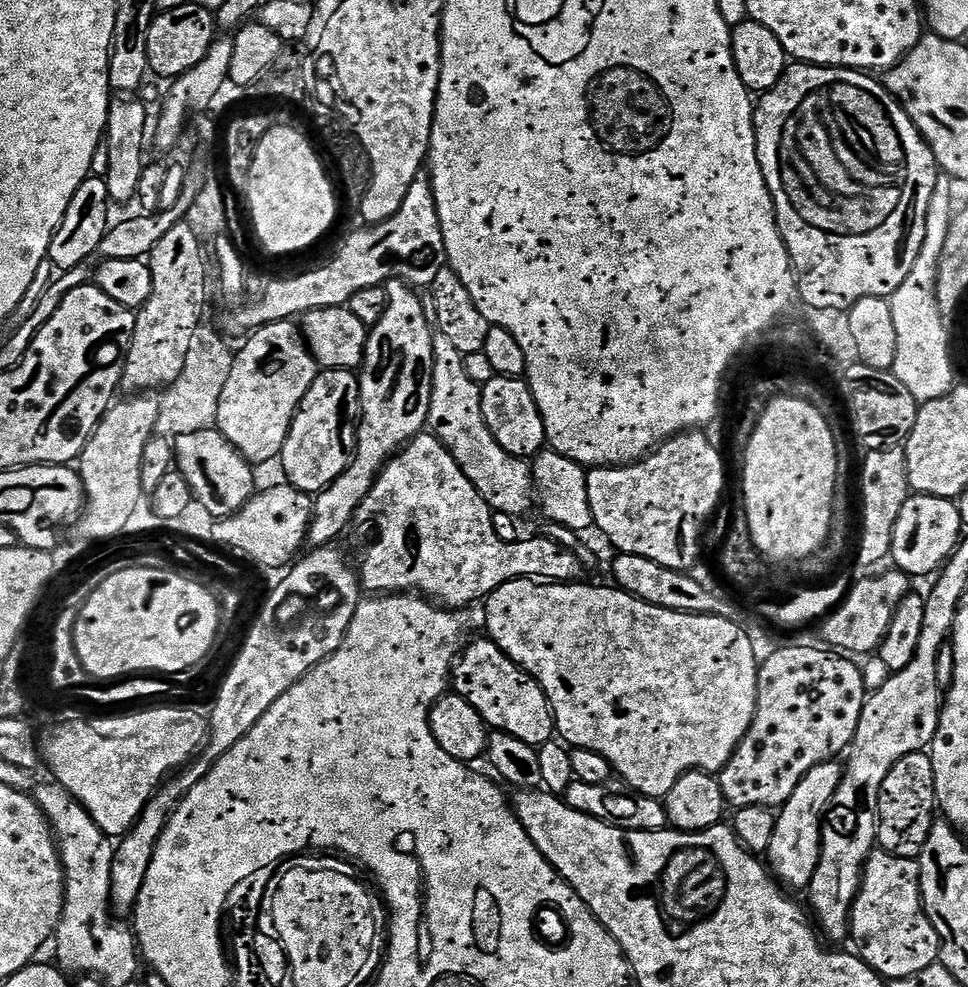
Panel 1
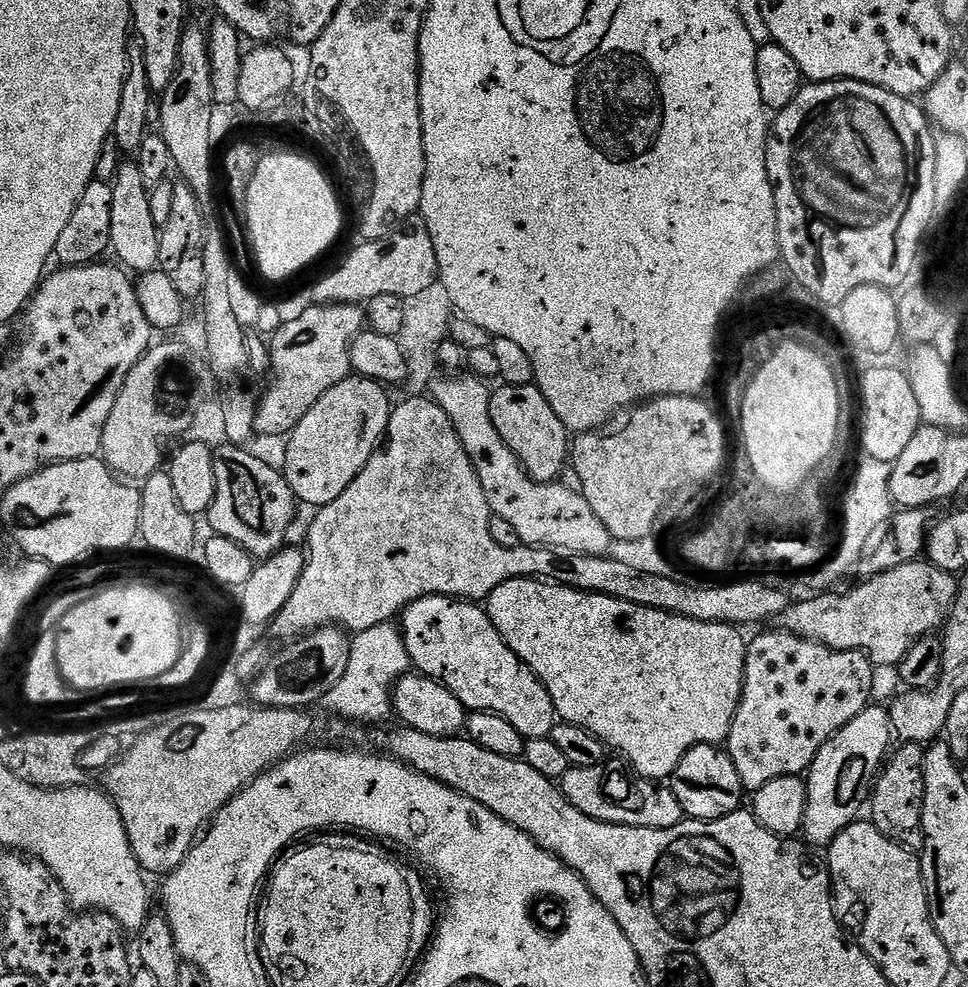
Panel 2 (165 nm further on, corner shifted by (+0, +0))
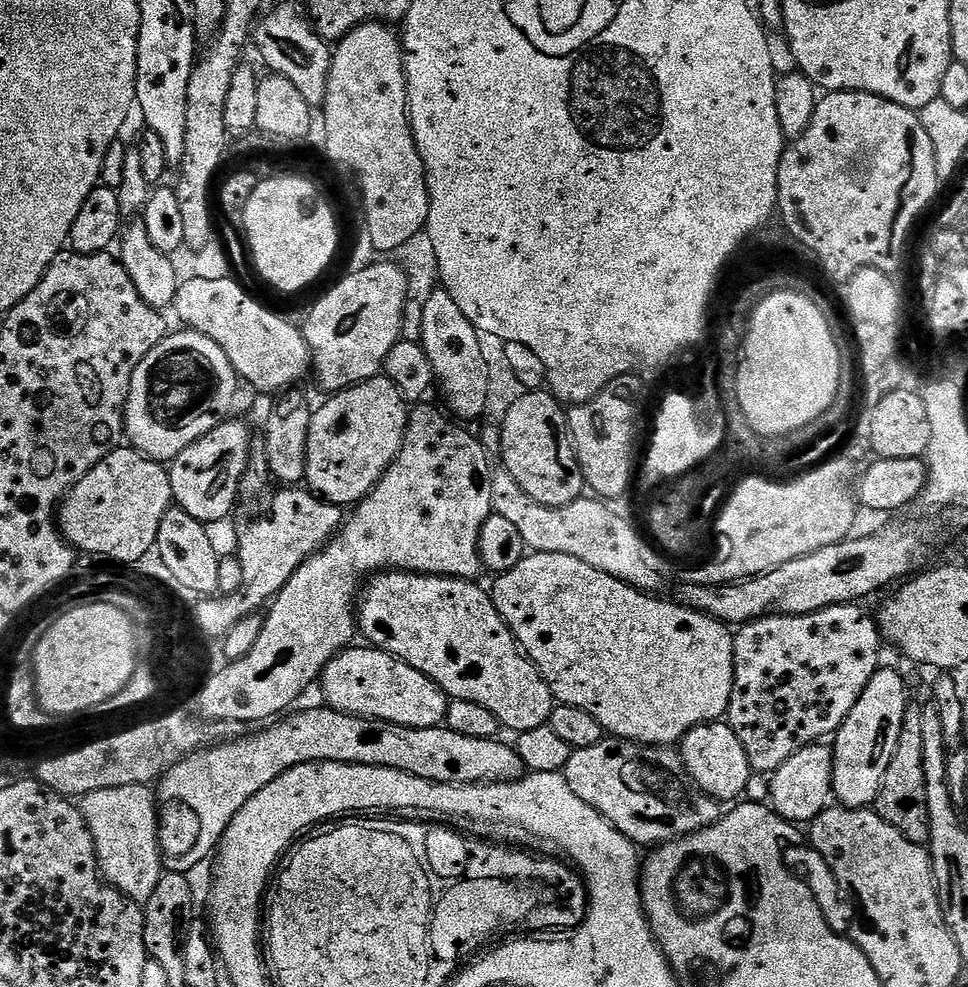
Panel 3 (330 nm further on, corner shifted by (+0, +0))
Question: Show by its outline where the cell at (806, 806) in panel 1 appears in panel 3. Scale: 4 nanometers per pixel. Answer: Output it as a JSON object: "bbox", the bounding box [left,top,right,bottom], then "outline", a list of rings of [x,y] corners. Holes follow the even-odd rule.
{"bbox":[831,667,910,810],"outline":[[[886,667],[877,670],[866,690],[862,690],[862,698],[854,702],[854,710],[850,710],[842,726],[834,733],[836,744],[831,745],[832,795],[837,805],[853,810],[868,808],[875,805],[882,790],[882,782],[886,778],[886,770],[890,770],[890,758],[894,758],[894,750],[902,734],[904,715],[910,703],[908,688],[898,673]]]}

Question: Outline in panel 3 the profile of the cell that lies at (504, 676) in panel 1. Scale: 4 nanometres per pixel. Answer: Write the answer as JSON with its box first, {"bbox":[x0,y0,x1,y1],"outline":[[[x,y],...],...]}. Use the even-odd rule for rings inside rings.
{"bbox":[358,570,554,734],"outline":[[[385,570],[379,574],[373,575],[367,581],[366,587],[363,589],[362,595],[358,600],[358,628],[365,636],[367,643],[371,647],[379,648],[385,652],[389,652],[396,660],[406,662],[414,670],[418,670],[422,674],[426,674],[444,691],[444,695],[453,700],[465,700],[466,702],[478,702],[478,706],[486,706],[486,710],[490,710],[490,714],[494,714],[494,718],[498,718],[501,725],[505,729],[513,728],[513,733],[519,734],[526,730],[534,730],[535,728],[543,728],[551,721],[552,710],[554,707],[554,697],[550,686],[542,678],[542,674],[536,669],[536,665],[524,655],[521,647],[516,642],[512,631],[506,626],[506,622],[498,614],[498,610],[494,606],[491,595],[487,591],[484,592],[479,588],[479,583],[470,580],[459,580],[458,578],[450,578],[449,576],[423,576],[421,572],[398,572],[395,570]]]}

